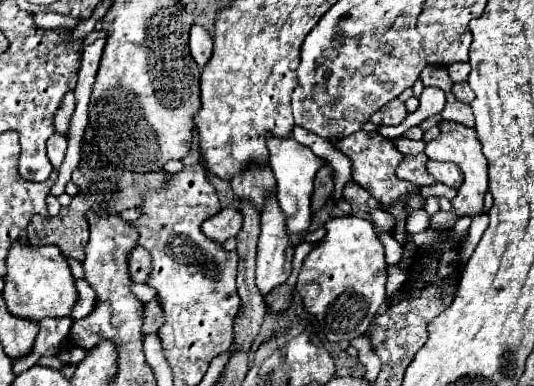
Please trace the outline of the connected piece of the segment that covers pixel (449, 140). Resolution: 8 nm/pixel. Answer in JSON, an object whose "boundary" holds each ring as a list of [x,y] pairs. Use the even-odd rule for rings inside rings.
{"boundary":[[[441,121],[439,123],[439,137],[433,139],[431,143],[425,145],[425,155],[429,159],[435,159],[435,161],[451,161],[455,165],[461,167],[463,175],[465,175],[465,181],[463,185],[459,187],[459,193],[457,197],[451,201],[453,203],[453,213],[435,213],[433,217],[430,218],[430,228],[435,230],[447,230],[455,225],[457,219],[461,215],[471,215],[471,217],[477,217],[481,215],[481,209],[483,209],[483,195],[487,193],[487,159],[481,151],[481,141],[477,137],[477,133],[469,127],[463,127],[461,123],[455,123],[455,121]]]}

